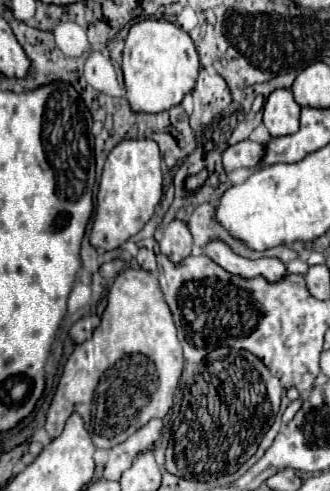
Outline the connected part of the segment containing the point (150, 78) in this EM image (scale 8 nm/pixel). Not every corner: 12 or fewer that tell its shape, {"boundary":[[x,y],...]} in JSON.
{"boundary":[[147,18],[129,28],[123,78],[133,112],[163,112],[193,90],[187,32]]}

